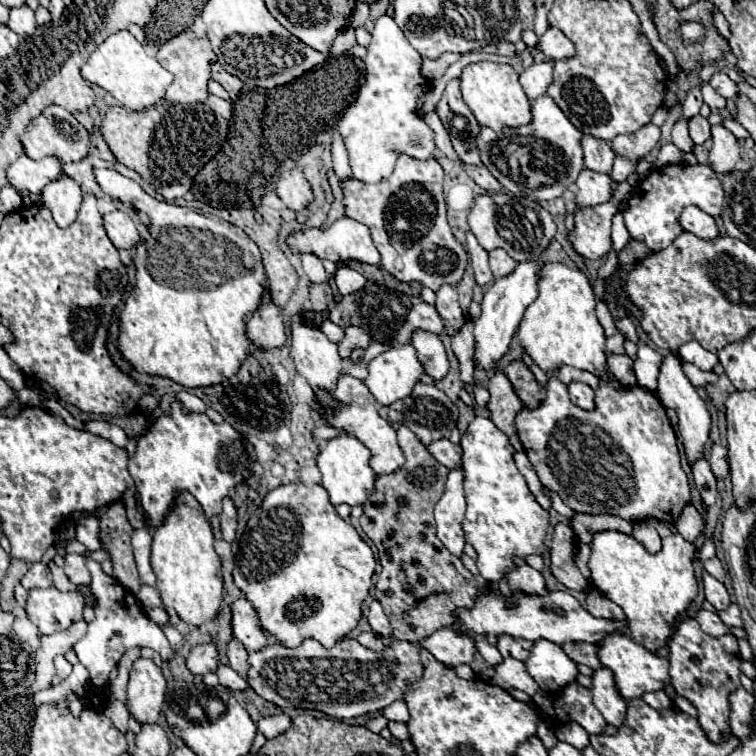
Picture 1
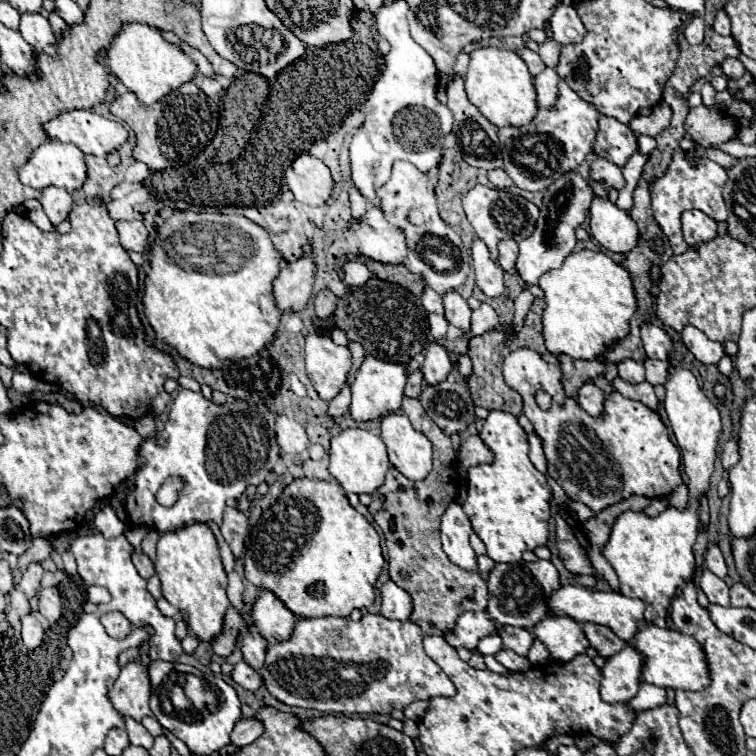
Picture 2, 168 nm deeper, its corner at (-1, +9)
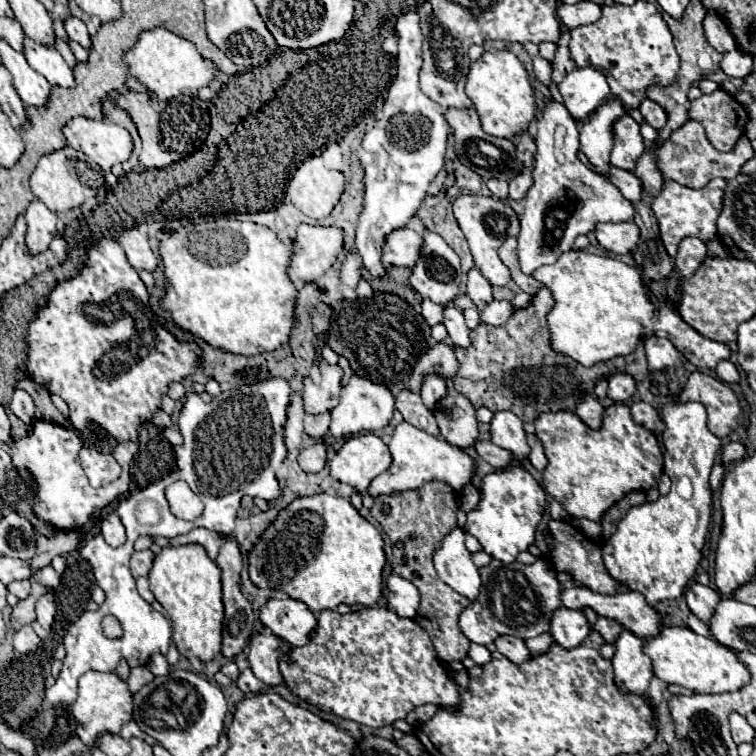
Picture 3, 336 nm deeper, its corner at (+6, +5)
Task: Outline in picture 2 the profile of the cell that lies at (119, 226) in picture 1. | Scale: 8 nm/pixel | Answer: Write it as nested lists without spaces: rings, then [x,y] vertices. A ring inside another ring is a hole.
[[[116,221],[120,243],[126,251],[138,251],[142,253],[146,249],[148,231],[142,221]]]

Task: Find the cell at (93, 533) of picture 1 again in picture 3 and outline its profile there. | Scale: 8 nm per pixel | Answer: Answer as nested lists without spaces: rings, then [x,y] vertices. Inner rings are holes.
[[[111,513],[105,521],[101,521],[101,535],[105,537],[105,541],[111,547],[119,547],[127,541],[125,537],[125,527],[121,525],[121,519],[117,517],[117,513]]]

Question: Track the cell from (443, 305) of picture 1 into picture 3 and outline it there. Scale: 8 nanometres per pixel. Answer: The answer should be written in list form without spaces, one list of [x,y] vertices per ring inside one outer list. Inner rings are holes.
[[[449,305],[449,307],[445,309],[443,325],[447,327],[449,337],[453,339],[453,345],[455,345],[455,347],[469,347],[469,345],[471,345],[471,339],[469,339],[469,327],[465,325],[463,313],[461,313],[457,307]]]

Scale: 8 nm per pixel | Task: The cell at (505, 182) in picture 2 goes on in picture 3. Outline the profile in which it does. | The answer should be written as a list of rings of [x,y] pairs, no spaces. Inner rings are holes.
[[[489,179],[489,181],[487,181],[487,187],[491,189],[493,197],[497,197],[497,199],[507,199],[507,181]]]

